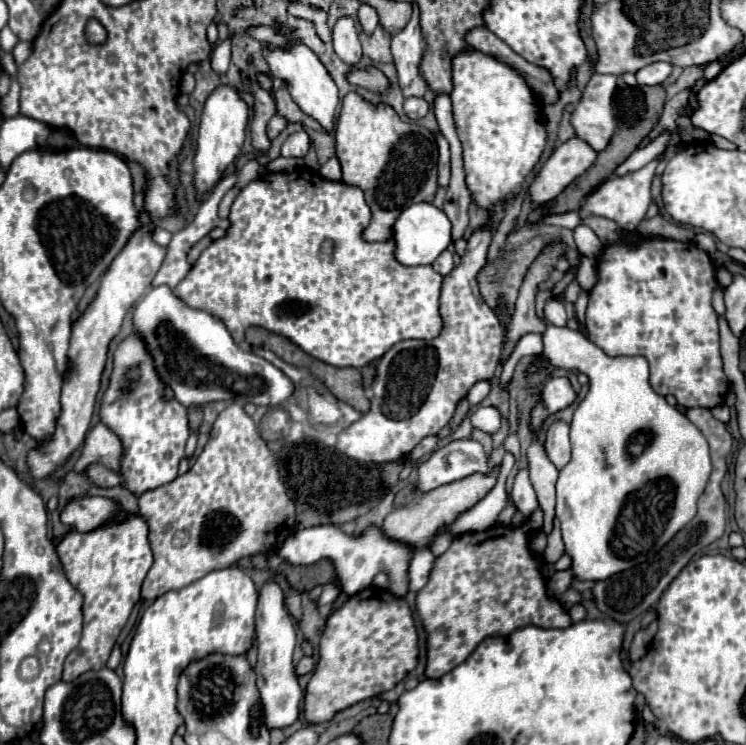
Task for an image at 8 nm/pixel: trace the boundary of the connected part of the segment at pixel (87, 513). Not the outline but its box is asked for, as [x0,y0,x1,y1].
[61,496,121,530]

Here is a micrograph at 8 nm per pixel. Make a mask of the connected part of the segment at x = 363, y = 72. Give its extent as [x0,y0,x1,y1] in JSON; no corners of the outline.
[347,66,389,92]

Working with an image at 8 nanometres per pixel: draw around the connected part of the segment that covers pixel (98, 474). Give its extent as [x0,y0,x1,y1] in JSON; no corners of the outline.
[87,464,125,488]

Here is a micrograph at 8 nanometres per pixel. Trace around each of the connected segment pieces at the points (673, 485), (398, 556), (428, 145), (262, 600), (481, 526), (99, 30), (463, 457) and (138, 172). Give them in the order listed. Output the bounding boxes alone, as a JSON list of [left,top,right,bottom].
[[541,324,711,598],[277,524,411,596],[335,92,437,242],[255,580,303,728],[449,454,515,536],[85,20,107,44],[417,438,489,494],[127,162,145,194]]

